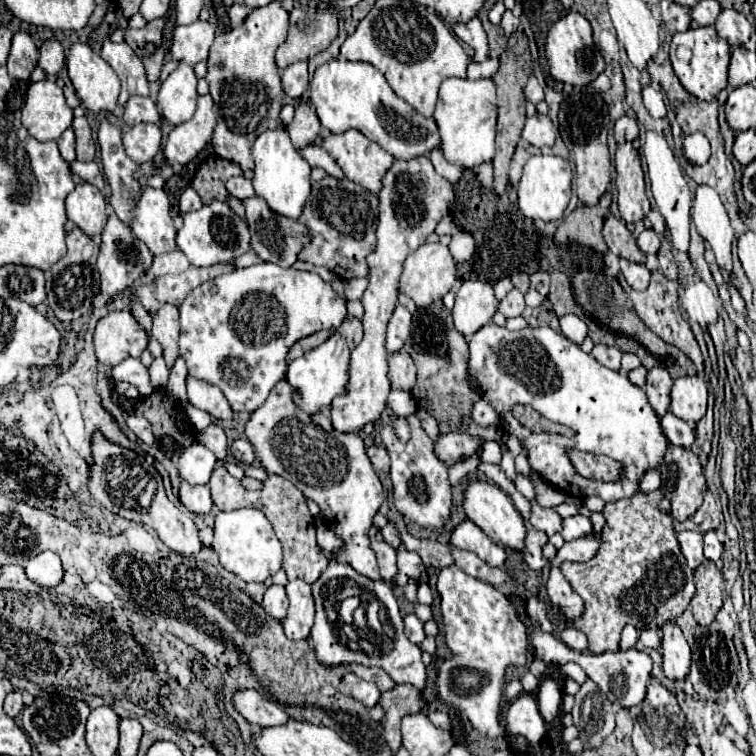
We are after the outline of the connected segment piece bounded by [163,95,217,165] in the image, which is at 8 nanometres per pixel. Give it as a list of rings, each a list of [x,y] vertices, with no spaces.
[[[201,95],[197,99],[195,115],[171,129],[163,147],[163,165],[187,165],[195,159],[197,153],[209,143],[215,125],[217,115],[213,111],[213,99],[211,95]]]

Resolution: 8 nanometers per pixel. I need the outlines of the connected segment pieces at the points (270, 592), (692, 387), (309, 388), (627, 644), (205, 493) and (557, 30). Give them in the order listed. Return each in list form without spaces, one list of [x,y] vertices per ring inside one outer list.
[[[271,585],[267,591],[265,591],[265,597],[263,597],[263,609],[269,617],[277,619],[277,621],[283,621],[283,617],[287,615],[287,595],[285,595],[285,587],[279,587],[279,585]]]
[[[679,377],[671,389],[669,411],[689,425],[697,425],[707,411],[707,385],[699,377]]]
[[[333,331],[333,335],[319,347],[313,349],[311,353],[305,353],[303,357],[291,361],[289,371],[287,371],[287,381],[295,389],[293,393],[293,403],[305,411],[307,415],[321,413],[331,405],[331,401],[337,395],[347,393],[347,383],[349,383],[349,347],[343,341],[343,335]]]
[[[625,625],[623,633],[621,633],[621,649],[625,651],[625,649],[631,649],[631,647],[635,647],[637,639],[639,639],[639,633],[637,633],[637,629],[635,629],[633,625]]]
[[[181,481],[181,487],[179,487],[179,499],[181,503],[193,511],[193,513],[209,513],[211,507],[213,507],[213,501],[211,501],[211,493],[209,493],[209,485],[191,485],[187,481]]]
[[[567,13],[565,17],[561,17],[547,35],[547,45],[545,45],[545,57],[549,63],[549,71],[551,77],[555,81],[561,83],[569,83],[569,85],[589,85],[591,81],[597,79],[599,73],[603,73],[605,63],[603,57],[599,53],[599,49],[593,45],[593,37],[591,37],[591,25],[589,21],[579,15],[579,13]]]

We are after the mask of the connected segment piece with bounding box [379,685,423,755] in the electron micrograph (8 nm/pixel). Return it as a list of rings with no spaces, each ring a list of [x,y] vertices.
[[[397,685],[393,691],[381,693],[379,703],[385,709],[383,737],[385,737],[391,753],[395,755],[401,747],[401,731],[399,731],[401,719],[405,715],[419,713],[423,707],[423,699],[421,699],[421,693],[413,685]]]

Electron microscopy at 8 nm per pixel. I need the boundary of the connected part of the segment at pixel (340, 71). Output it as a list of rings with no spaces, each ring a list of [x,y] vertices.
[[[341,57],[323,63],[317,67],[311,81],[311,103],[317,109],[321,125],[331,133],[357,129],[395,159],[409,161],[429,155],[433,149],[441,147],[437,121],[433,117],[421,115],[415,107],[397,97],[387,85],[383,73],[371,63],[353,63]]]

